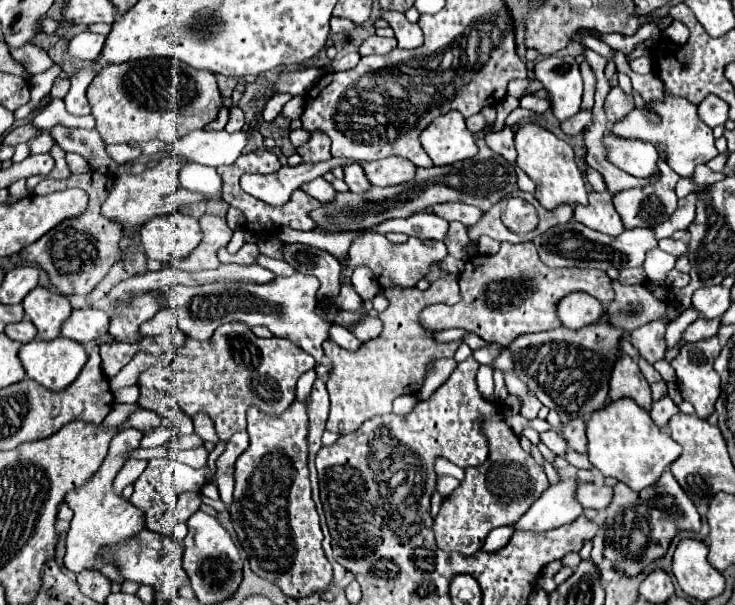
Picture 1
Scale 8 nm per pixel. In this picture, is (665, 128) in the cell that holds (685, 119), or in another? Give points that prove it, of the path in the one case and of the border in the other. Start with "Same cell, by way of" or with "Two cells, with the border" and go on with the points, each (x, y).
Same cell, by way of (676, 126)

